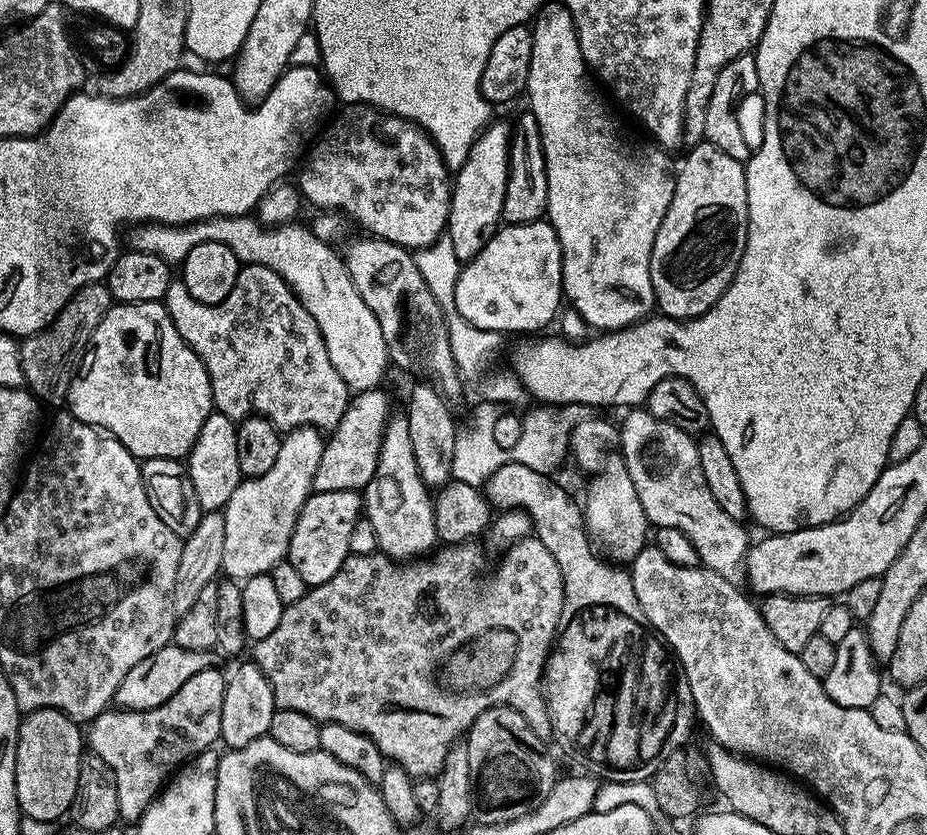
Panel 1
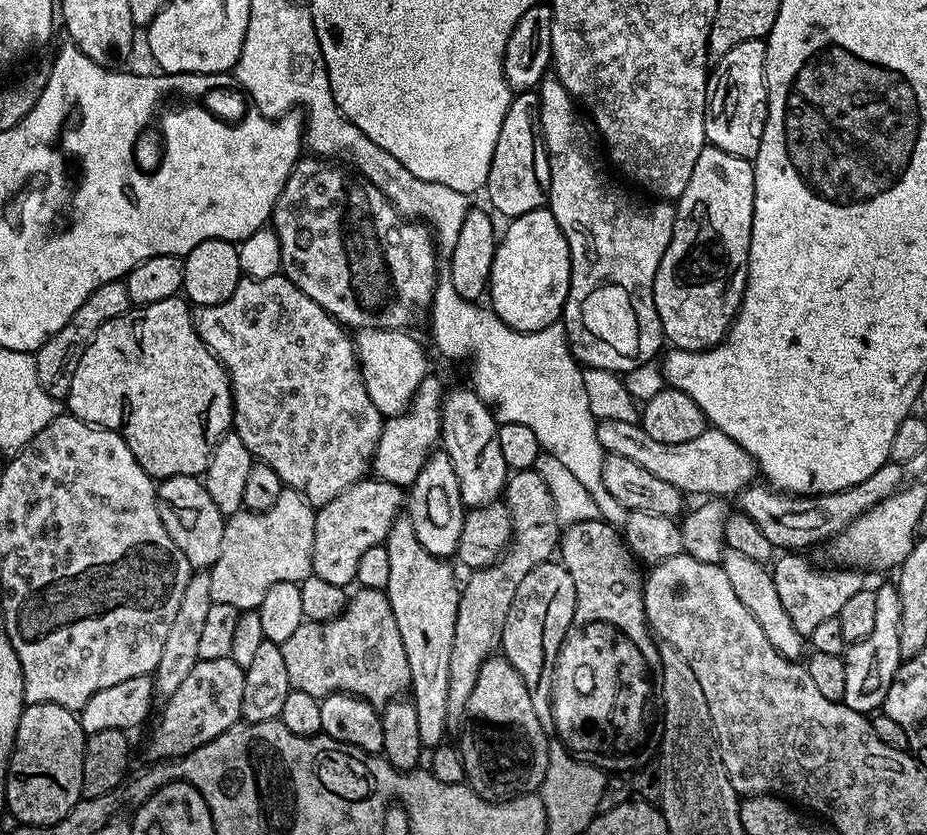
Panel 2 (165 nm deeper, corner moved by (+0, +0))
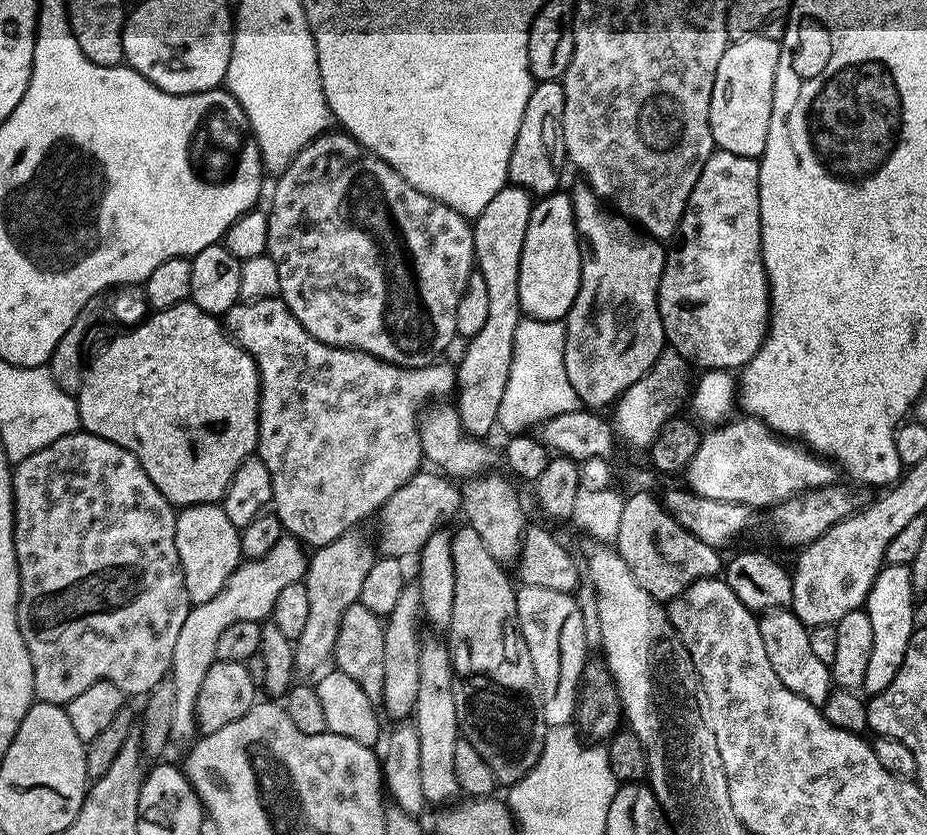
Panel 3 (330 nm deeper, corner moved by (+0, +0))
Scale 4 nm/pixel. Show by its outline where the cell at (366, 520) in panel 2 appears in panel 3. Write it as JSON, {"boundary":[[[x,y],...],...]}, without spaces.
{"boundary":[[[421,470],[384,503],[378,513],[380,519],[380,548],[384,556],[415,557],[420,547],[438,531],[447,520],[462,512],[462,488],[455,479],[439,471]]]}

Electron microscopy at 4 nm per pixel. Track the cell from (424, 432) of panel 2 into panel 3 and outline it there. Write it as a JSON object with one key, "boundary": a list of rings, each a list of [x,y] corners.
{"boundary":[[[506,186],[490,198],[486,210],[475,217],[472,224],[474,250],[478,271],[490,290],[490,310],[482,330],[467,341],[464,357],[456,368],[456,382],[461,389],[476,388],[476,396],[464,396],[458,403],[460,422],[464,431],[477,437],[487,437],[491,428],[497,427],[498,410],[510,378],[511,356],[514,354],[514,334],[522,319],[518,302],[518,266],[522,258],[522,242],[526,238],[526,226],[534,203],[533,193],[524,188]]]}

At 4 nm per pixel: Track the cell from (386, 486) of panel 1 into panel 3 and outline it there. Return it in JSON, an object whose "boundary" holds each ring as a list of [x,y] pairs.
{"boundary":[[[425,639],[418,658],[418,702],[414,713],[418,730],[422,769],[422,794],[429,805],[447,805],[461,795],[454,774],[454,746],[461,740],[458,710],[454,710],[454,678],[448,649],[443,643]]]}

